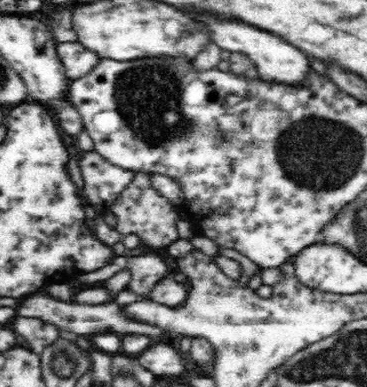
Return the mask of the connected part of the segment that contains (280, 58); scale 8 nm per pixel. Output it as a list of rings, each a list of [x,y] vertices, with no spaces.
[[[198,17],[198,21],[206,21],[210,29],[214,29],[214,43],[226,51],[240,51],[246,53],[258,71],[259,79],[282,85],[298,85],[304,87],[308,83],[313,70],[308,62],[308,57],[302,50],[298,51],[290,43],[282,41],[274,33],[266,33],[254,29],[252,25],[242,25],[240,21],[214,21],[214,17]]]

